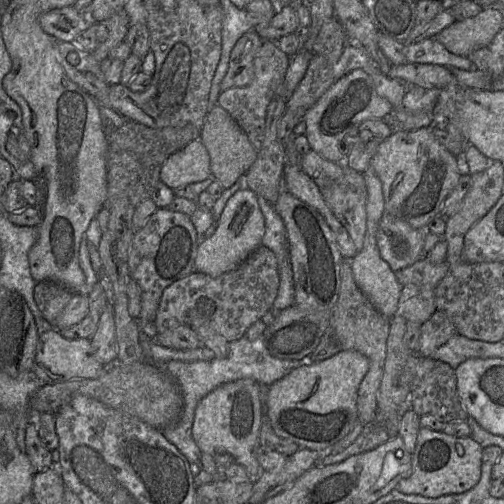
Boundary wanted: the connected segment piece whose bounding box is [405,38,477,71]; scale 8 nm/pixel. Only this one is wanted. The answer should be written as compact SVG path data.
M428 38L405 45L407 63L437 64L466 71L476 70L466 56L448 51L437 38Z

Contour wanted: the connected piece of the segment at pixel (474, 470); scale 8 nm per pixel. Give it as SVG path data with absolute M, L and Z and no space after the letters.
M420 427L410 474L396 487L403 494L438 498L473 488L481 478L483 448L471 437L455 437L445 432Z

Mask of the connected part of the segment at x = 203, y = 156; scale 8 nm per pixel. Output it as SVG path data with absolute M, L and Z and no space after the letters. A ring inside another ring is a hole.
M197 138L170 155L160 170L160 181L171 189L212 177L209 153Z

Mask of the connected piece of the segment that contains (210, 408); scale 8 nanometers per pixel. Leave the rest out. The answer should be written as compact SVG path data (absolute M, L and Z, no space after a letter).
M239 379L222 384L203 397L195 409L192 436L201 453L215 454L226 453L233 457L234 463L244 467L249 479L256 481L264 472L260 466L255 452L259 447L260 427L263 418L263 407L260 384L252 379Z

